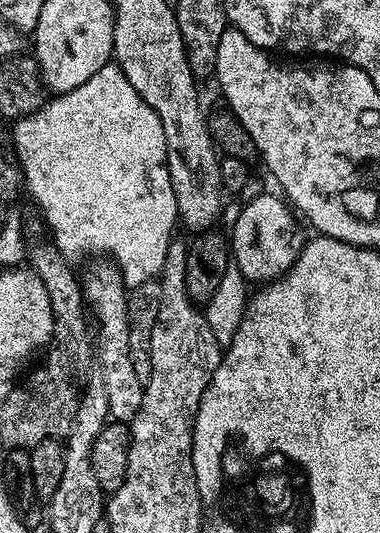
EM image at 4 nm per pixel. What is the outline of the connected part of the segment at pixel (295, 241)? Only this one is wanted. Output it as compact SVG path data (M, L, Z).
M260 194L257 198L246 201L235 220L235 229L229 232L229 252L234 267L235 264L239 267L239 272L245 279L259 280L255 282L277 280L288 272L305 243L305 235L299 229L300 221L289 207L288 201L278 195L267 195Z

